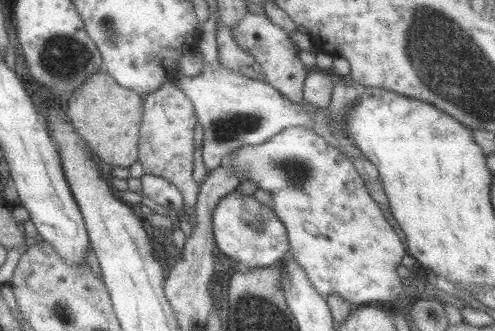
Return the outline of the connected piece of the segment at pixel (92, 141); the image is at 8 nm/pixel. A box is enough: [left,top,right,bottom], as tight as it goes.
[66,71,142,168]

